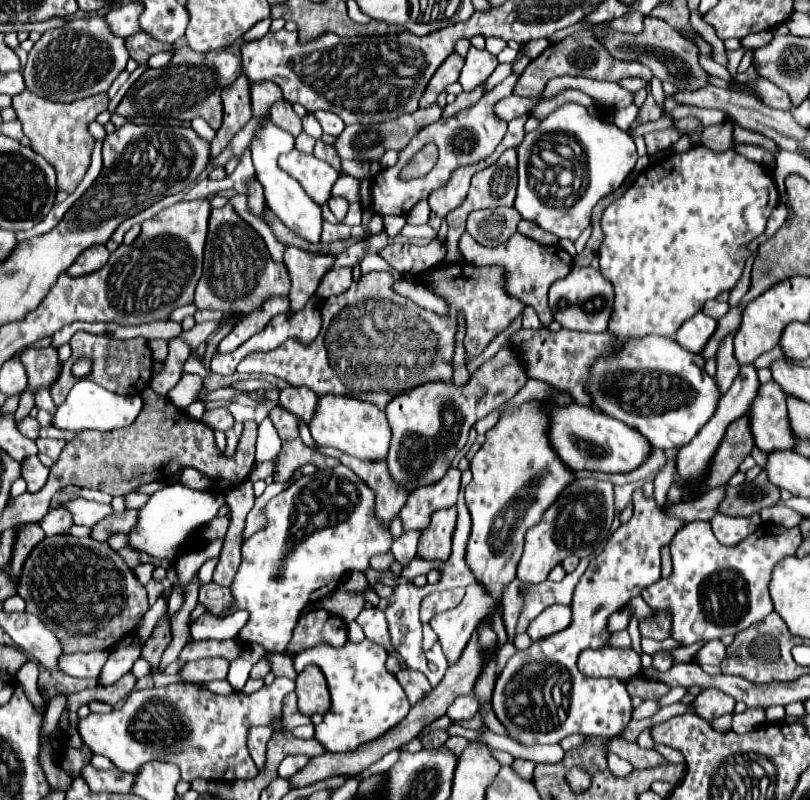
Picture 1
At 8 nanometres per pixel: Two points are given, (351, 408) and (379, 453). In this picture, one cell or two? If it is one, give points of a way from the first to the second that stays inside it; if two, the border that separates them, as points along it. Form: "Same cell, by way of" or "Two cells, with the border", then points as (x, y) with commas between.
Same cell, by way of (357, 432)

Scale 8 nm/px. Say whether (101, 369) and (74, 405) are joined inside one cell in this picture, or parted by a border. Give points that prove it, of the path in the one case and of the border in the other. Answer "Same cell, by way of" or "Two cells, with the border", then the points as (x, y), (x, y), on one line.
Two cells, with the border (86, 377), (94, 381), (94, 383), (100, 385), (100, 387), (103, 387), (108, 391), (113, 391), (118, 395), (143, 395)

